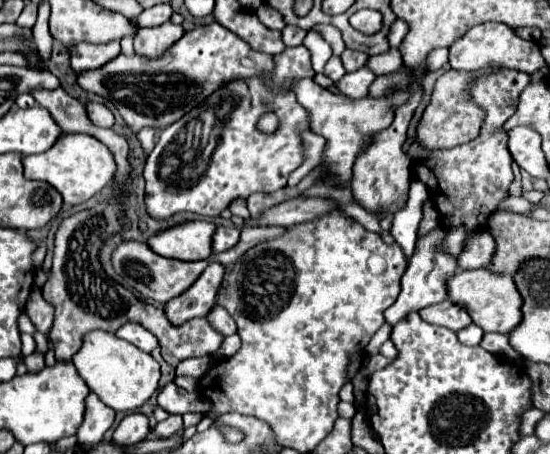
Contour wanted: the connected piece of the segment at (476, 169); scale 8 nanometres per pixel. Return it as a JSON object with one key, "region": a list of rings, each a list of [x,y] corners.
{"region":[[[499,69],[481,77],[475,77],[469,83],[469,97],[485,111],[481,133],[477,139],[457,145],[453,149],[425,149],[421,143],[413,141],[407,149],[407,155],[413,161],[413,177],[423,181],[429,189],[429,197],[435,209],[441,215],[441,225],[445,237],[439,243],[439,249],[453,259],[465,249],[465,243],[471,235],[487,229],[489,217],[499,211],[499,205],[509,197],[509,187],[513,183],[513,157],[507,149],[507,131],[503,123],[515,113],[521,91],[531,83],[531,75],[513,69]]]}

